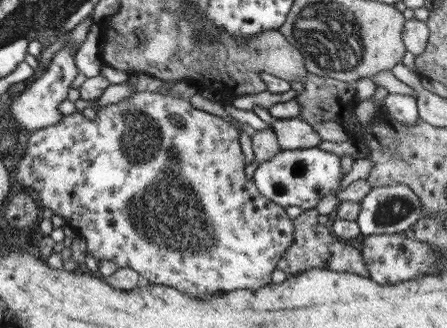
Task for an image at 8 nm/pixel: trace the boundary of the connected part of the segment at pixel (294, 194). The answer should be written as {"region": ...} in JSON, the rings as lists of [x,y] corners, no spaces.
{"region":[[[320,148],[281,150],[271,159],[261,162],[253,175],[258,190],[280,206],[300,206],[303,210],[315,208],[325,196],[342,188],[341,158]]]}

